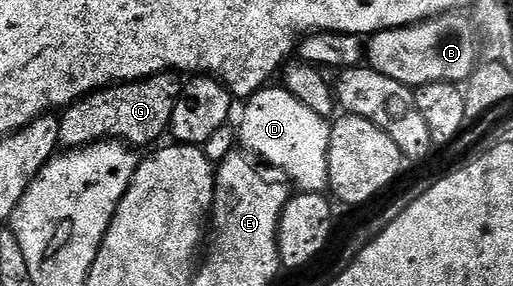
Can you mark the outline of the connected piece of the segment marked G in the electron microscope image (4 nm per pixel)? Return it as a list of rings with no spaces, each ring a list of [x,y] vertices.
[[[164,71],[141,79],[135,83],[118,83],[104,87],[100,91],[91,91],[83,95],[69,107],[63,108],[58,137],[60,147],[75,149],[88,147],[92,143],[119,141],[133,148],[141,149],[152,143],[160,134],[169,130],[174,113],[176,98],[180,96],[181,80],[173,72]]]

